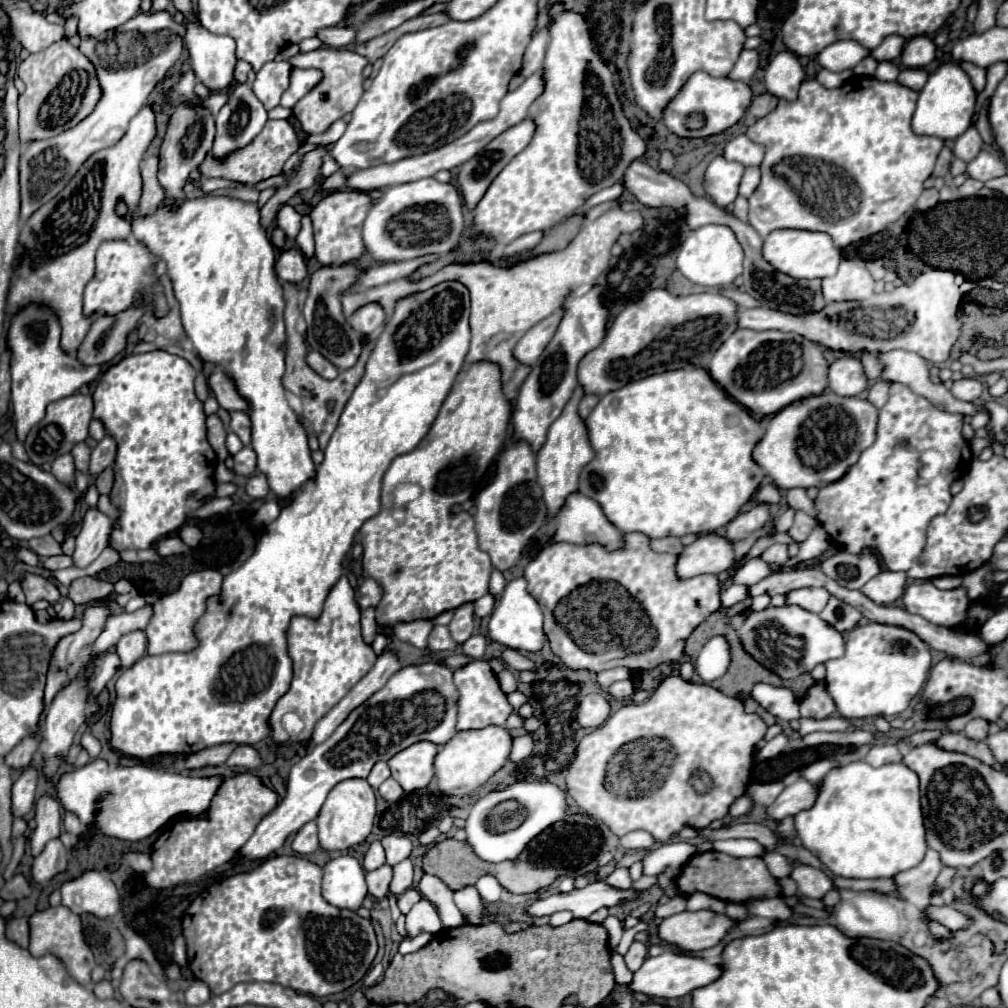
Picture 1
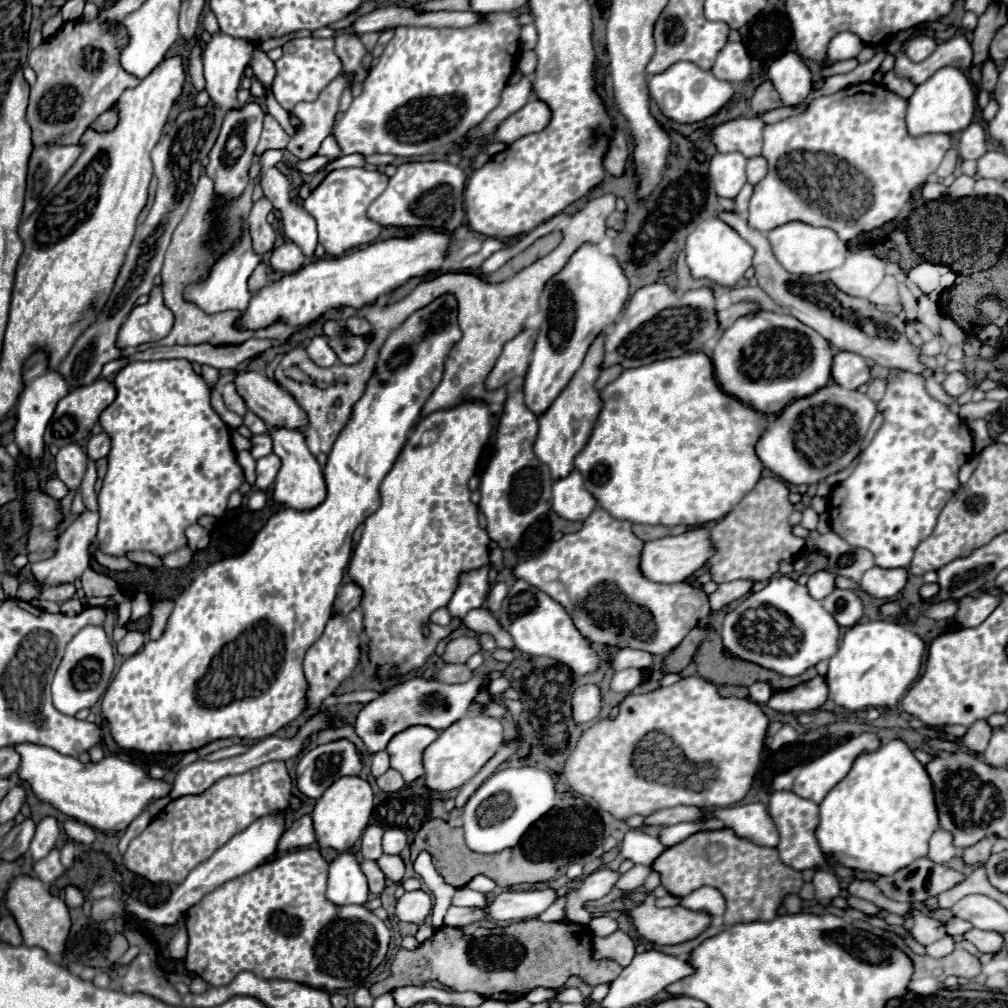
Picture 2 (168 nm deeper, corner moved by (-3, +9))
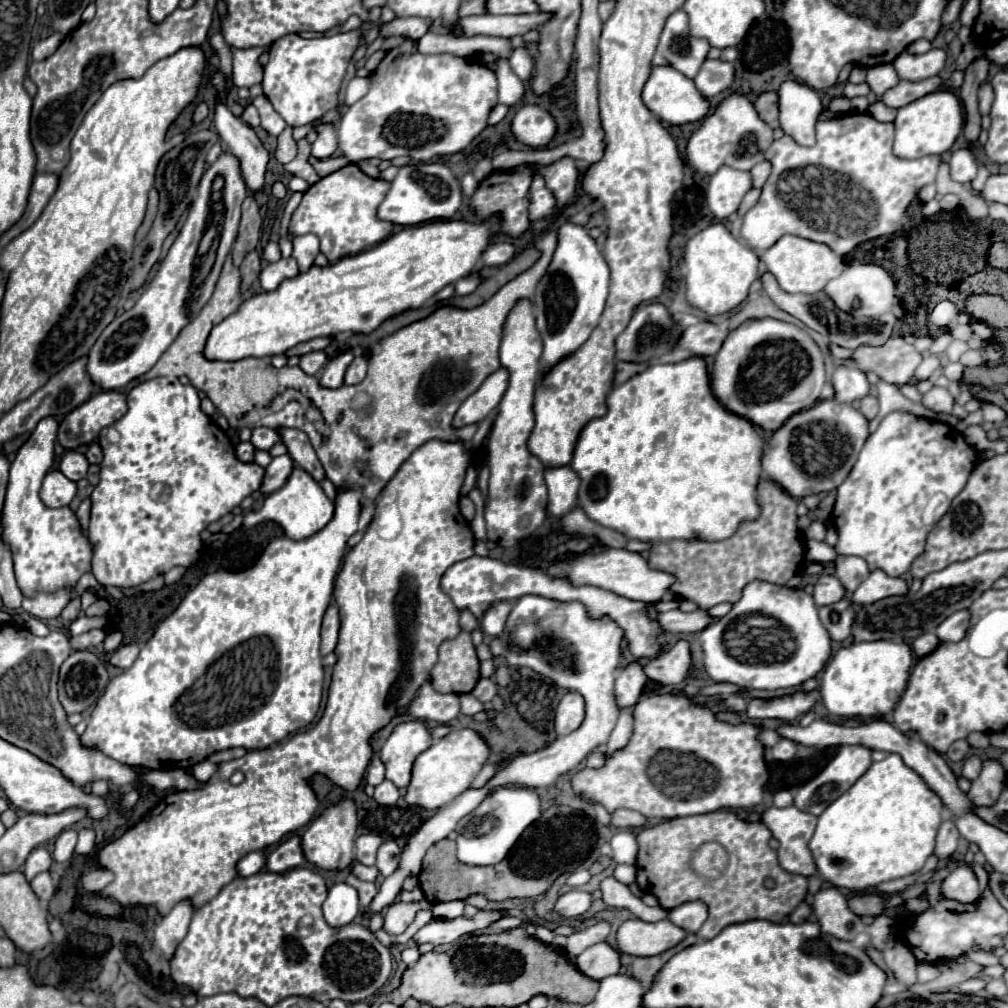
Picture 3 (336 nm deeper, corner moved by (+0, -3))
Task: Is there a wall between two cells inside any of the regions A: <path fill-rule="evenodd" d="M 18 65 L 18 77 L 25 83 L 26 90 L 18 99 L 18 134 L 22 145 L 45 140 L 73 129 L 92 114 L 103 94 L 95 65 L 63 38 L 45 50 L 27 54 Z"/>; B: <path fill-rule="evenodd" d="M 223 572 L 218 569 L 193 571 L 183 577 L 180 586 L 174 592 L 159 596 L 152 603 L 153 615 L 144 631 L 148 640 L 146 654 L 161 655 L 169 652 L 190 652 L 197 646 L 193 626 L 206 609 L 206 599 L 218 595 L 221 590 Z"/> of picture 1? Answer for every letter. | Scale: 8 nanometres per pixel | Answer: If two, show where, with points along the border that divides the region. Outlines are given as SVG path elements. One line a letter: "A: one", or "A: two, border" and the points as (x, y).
A: one
B: one

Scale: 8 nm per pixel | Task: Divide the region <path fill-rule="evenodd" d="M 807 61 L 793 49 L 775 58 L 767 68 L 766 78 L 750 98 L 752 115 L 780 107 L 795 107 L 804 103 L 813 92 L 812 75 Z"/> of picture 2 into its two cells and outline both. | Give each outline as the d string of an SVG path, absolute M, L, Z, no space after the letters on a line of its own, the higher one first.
M796 49L787 51L769 64L766 79L776 88L783 106L795 107L804 103L813 92L812 75L808 68L807 61Z
M765 78L750 98L750 106L752 115L760 116L766 111L783 107L783 103L774 85Z

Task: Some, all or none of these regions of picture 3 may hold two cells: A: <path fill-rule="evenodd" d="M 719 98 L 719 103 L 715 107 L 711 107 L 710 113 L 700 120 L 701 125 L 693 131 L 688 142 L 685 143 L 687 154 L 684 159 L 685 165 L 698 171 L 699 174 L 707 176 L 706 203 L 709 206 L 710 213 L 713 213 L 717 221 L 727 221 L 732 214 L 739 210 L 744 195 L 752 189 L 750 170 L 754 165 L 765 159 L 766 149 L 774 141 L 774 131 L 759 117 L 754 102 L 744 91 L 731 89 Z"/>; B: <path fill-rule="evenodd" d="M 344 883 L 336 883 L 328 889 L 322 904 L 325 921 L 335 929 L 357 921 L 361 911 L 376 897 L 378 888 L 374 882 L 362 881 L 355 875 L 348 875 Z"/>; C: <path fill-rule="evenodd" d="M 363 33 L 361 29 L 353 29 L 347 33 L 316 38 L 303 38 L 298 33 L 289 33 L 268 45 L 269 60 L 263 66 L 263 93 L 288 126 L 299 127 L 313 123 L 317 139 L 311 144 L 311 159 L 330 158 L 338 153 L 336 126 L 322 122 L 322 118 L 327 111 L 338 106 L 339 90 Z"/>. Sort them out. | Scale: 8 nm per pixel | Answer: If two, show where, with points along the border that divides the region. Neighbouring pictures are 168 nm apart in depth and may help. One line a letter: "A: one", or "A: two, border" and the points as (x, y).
A: two, border (749, 171), (722, 165), (707, 177)
B: two, border (344, 883), (346, 882), (354, 888), (359, 906), (362, 909)
C: one

